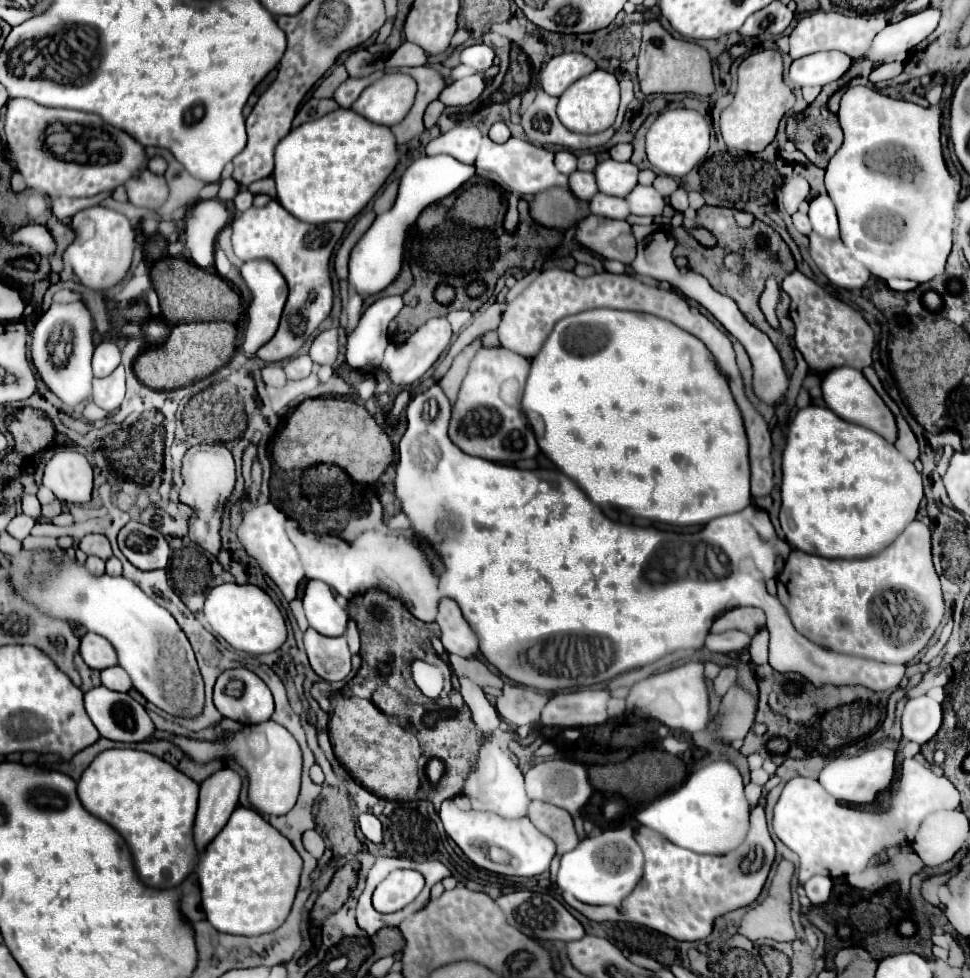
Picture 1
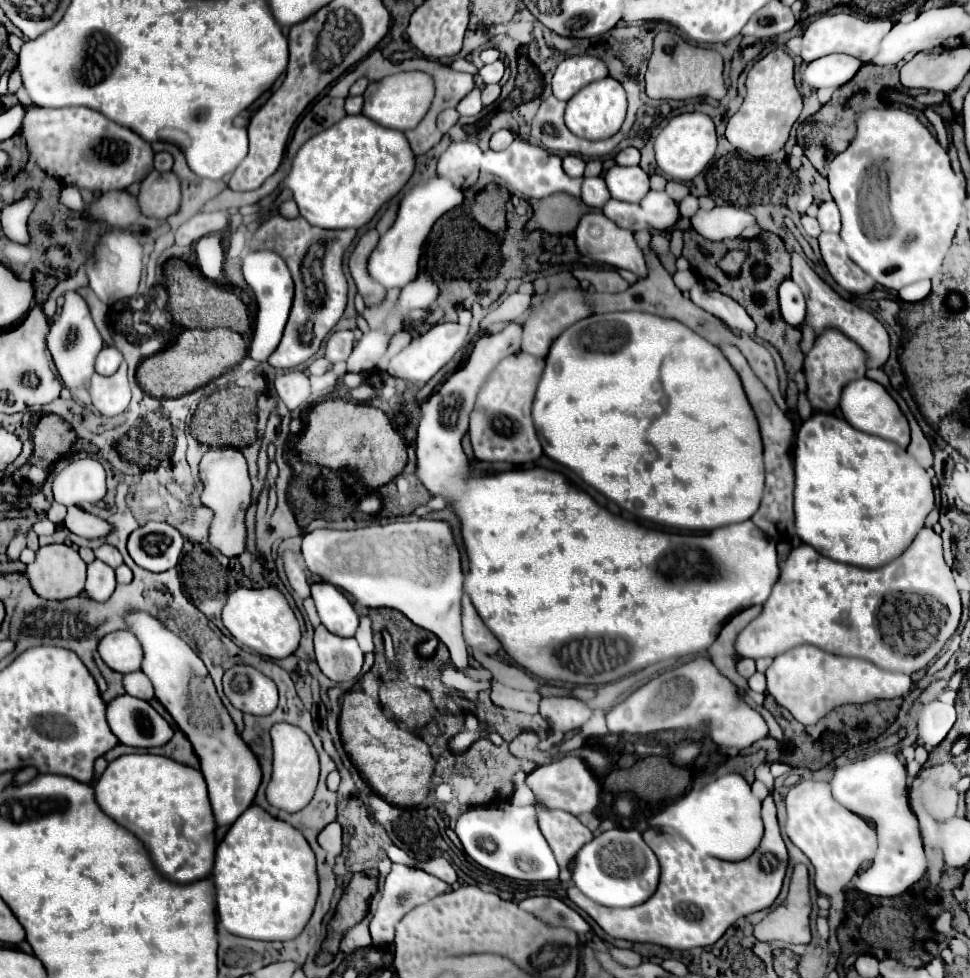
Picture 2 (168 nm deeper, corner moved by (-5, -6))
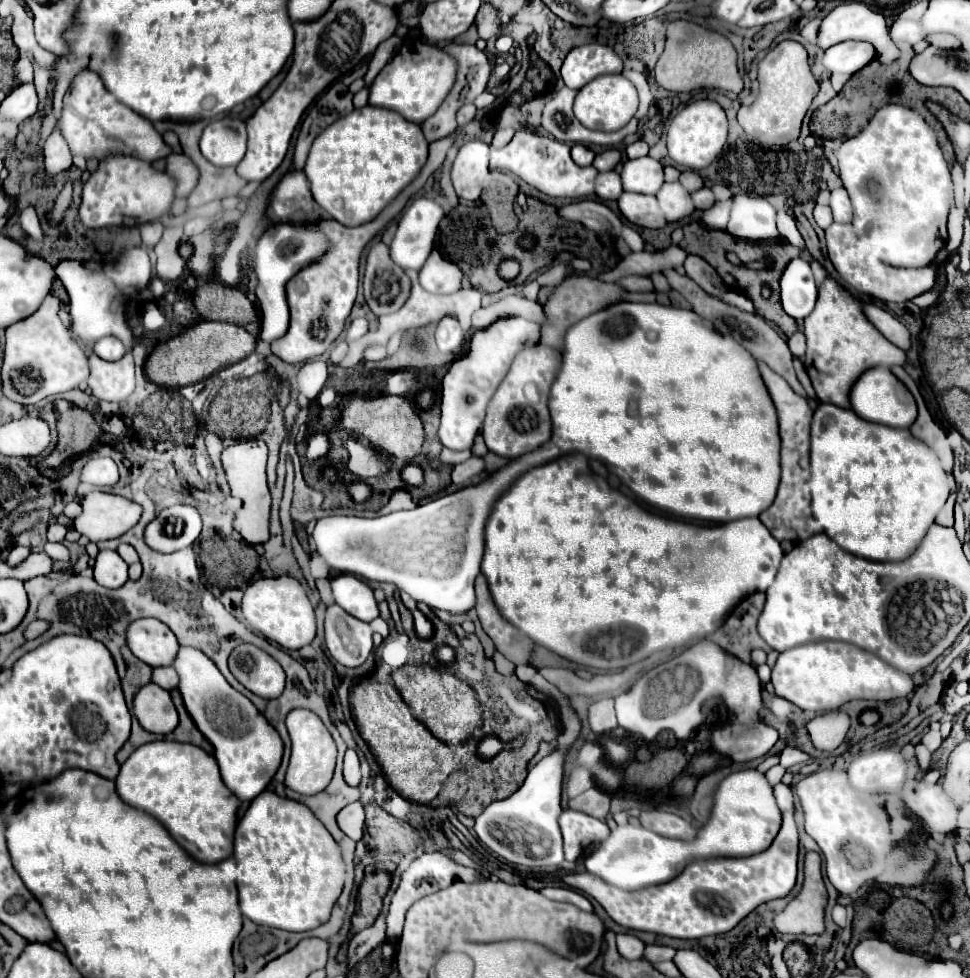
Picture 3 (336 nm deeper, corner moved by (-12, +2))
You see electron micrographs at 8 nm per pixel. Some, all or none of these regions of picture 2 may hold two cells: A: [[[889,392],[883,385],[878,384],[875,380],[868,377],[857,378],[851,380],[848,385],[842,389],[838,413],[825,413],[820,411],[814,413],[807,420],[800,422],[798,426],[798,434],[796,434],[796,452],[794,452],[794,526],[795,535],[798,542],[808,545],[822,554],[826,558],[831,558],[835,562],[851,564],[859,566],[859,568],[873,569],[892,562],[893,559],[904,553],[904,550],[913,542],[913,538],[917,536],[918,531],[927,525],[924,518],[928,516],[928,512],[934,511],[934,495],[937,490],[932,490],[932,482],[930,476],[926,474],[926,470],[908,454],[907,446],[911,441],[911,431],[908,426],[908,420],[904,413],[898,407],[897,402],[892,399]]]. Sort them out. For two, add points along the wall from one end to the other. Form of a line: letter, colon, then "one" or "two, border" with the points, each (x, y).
A: two, border (839, 413), (853, 427), (894, 441), (906, 449)

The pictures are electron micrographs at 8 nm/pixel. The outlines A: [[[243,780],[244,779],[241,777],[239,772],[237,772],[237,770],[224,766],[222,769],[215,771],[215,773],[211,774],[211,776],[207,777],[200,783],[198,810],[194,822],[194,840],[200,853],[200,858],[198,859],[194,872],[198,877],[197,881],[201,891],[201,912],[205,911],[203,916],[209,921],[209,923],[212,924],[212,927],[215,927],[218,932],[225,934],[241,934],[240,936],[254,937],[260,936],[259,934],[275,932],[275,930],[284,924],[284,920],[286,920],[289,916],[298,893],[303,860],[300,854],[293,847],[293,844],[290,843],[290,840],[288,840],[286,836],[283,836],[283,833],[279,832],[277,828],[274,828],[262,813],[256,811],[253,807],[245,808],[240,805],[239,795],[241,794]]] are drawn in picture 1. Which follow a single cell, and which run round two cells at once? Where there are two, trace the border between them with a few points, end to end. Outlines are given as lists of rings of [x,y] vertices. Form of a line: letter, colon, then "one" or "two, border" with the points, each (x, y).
A: two, border (239, 804), (220, 829), (201, 853)

